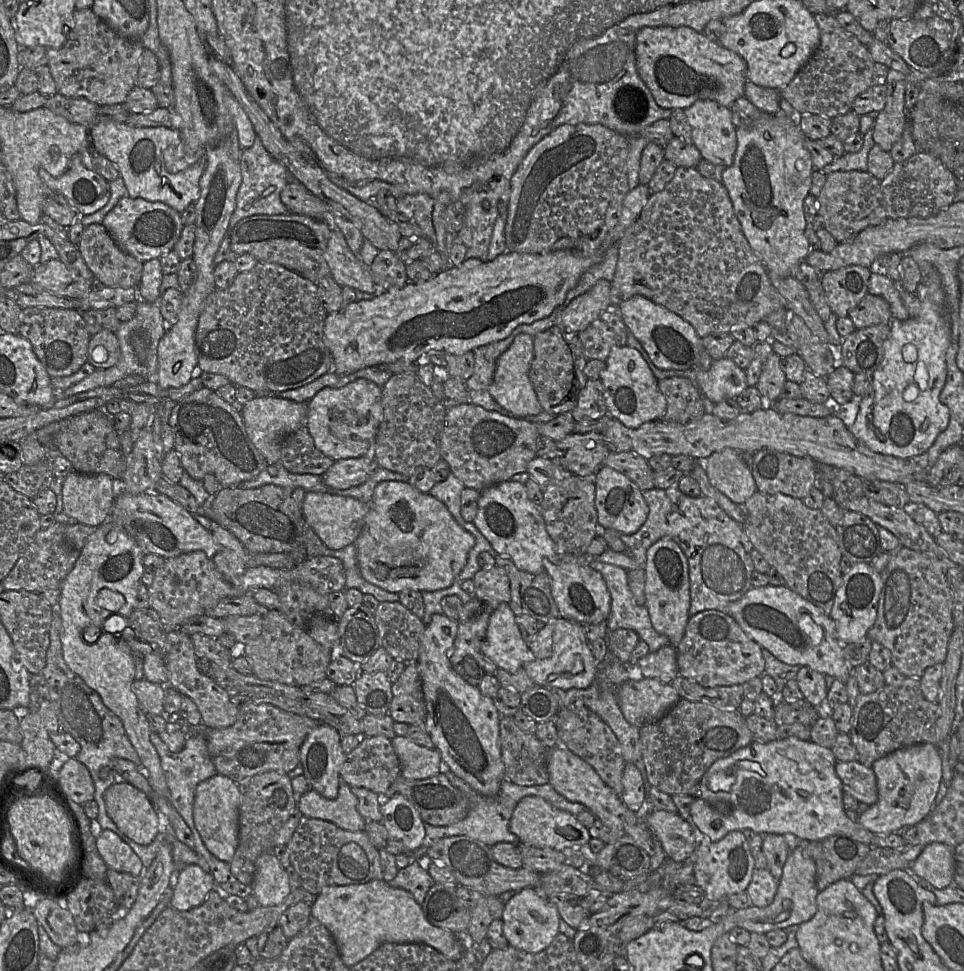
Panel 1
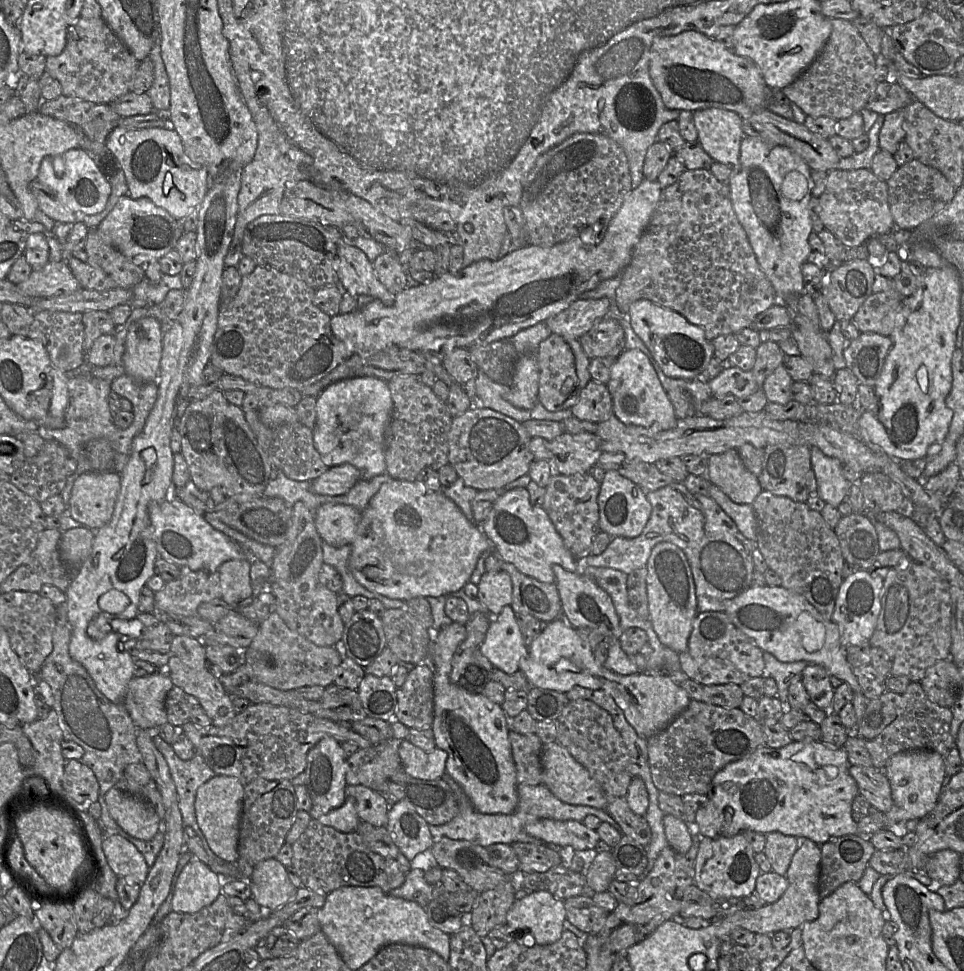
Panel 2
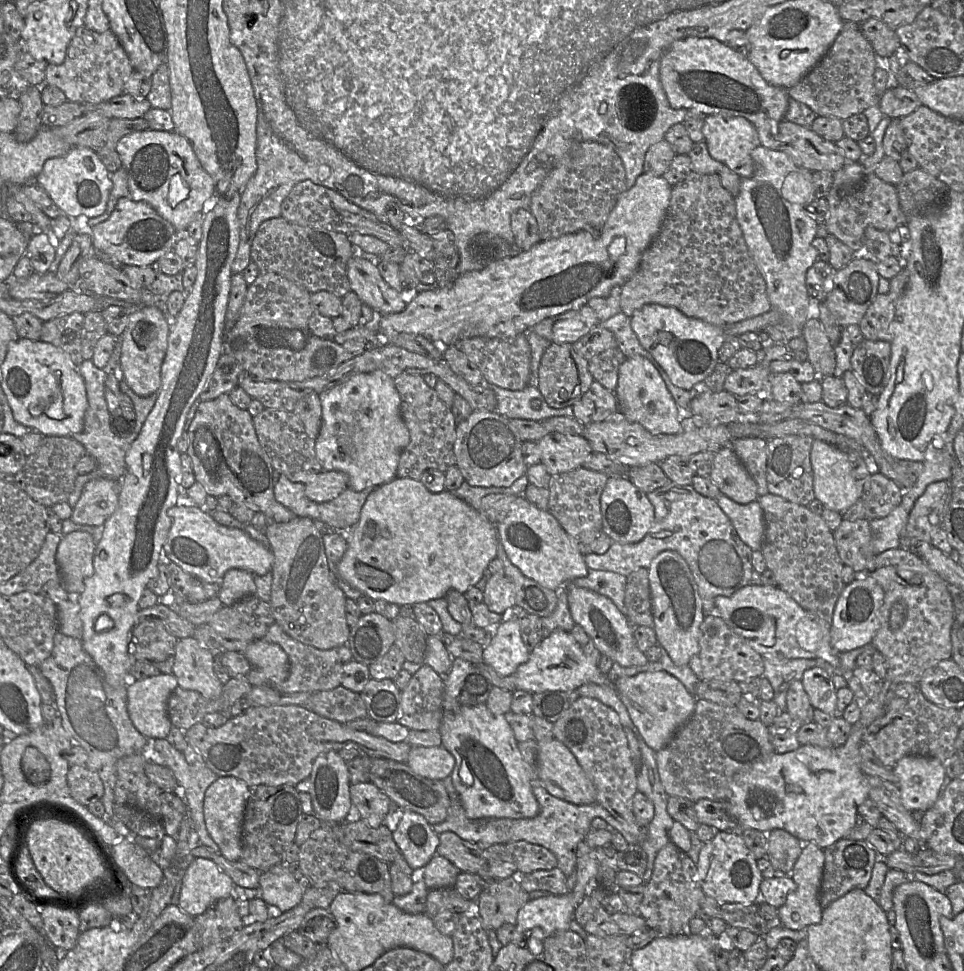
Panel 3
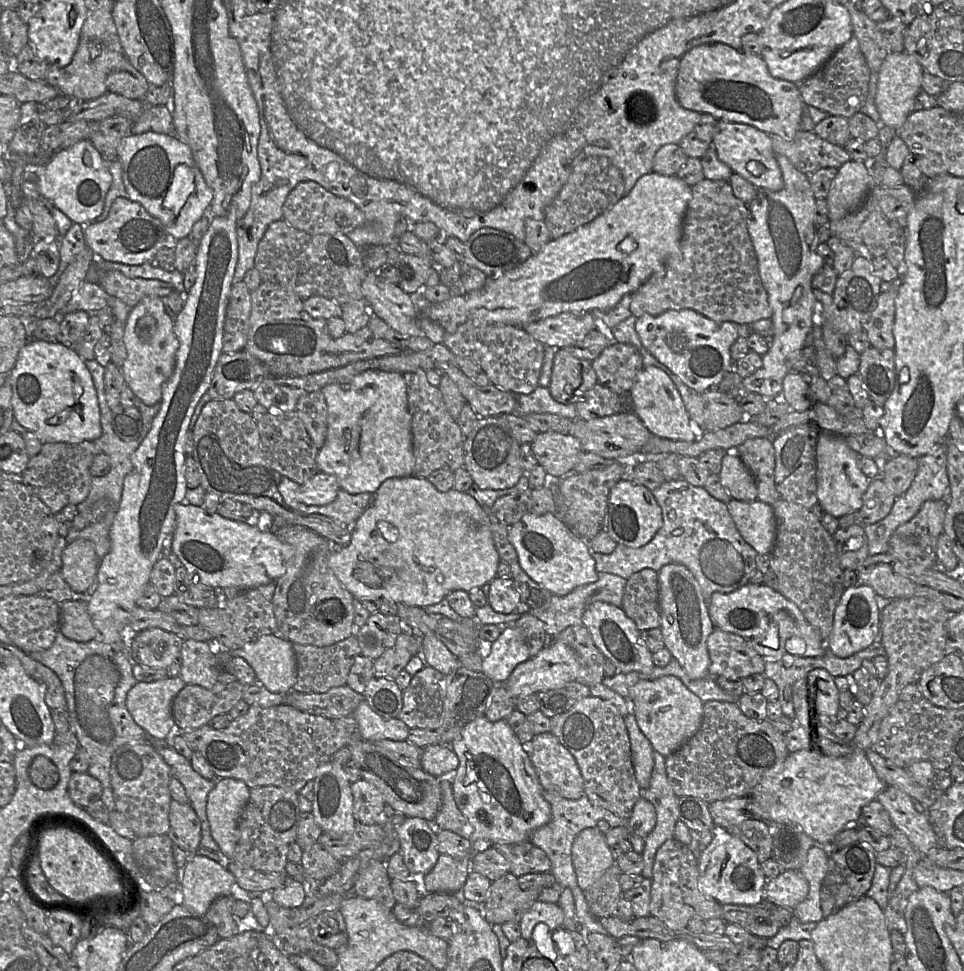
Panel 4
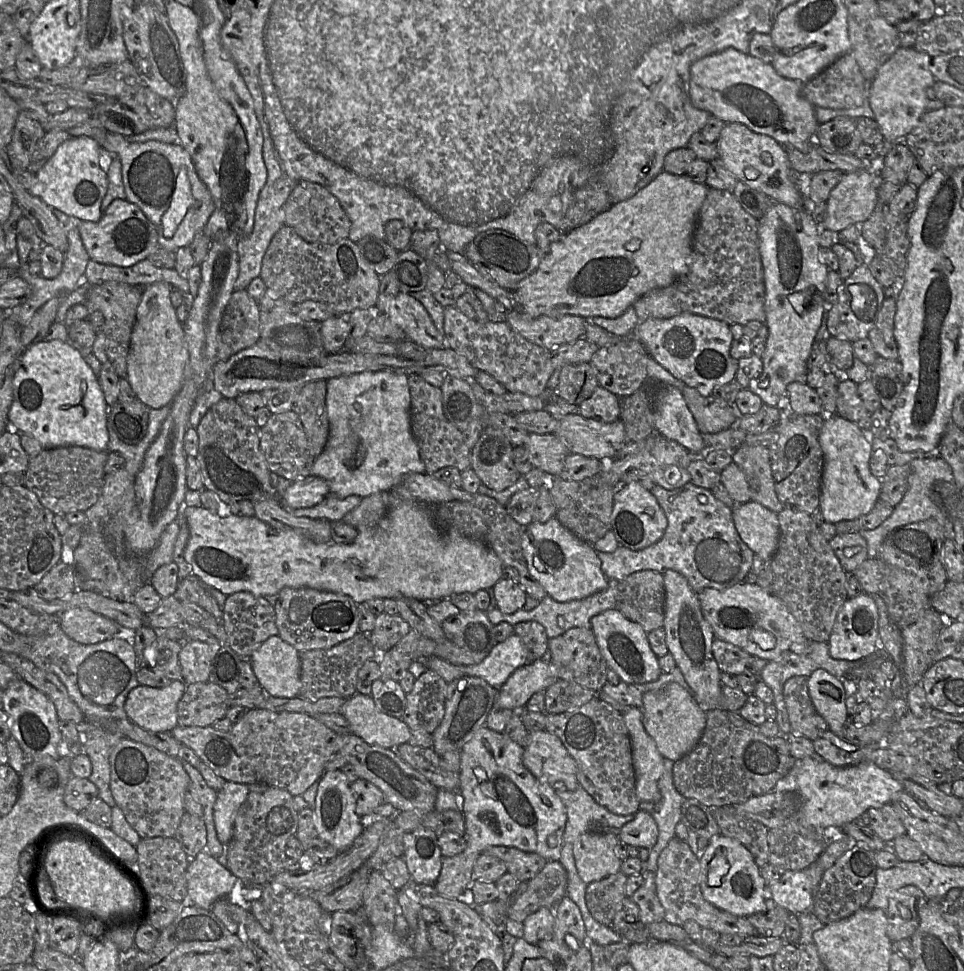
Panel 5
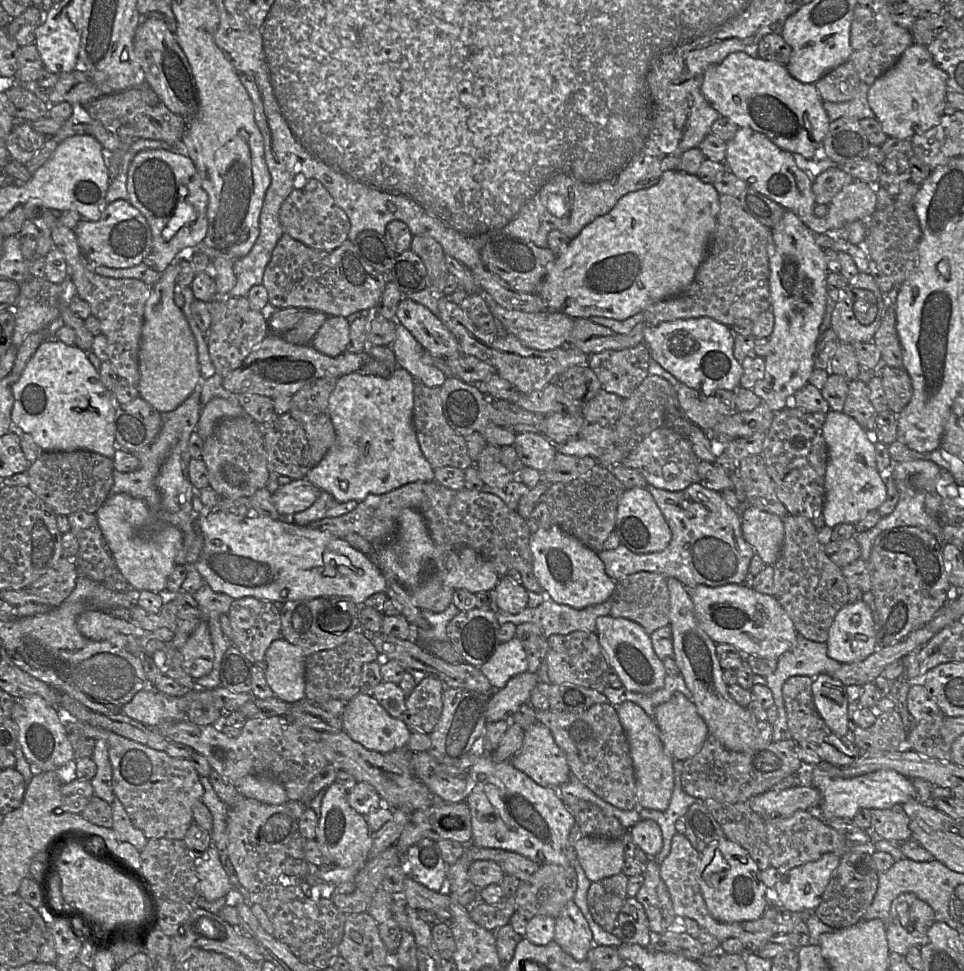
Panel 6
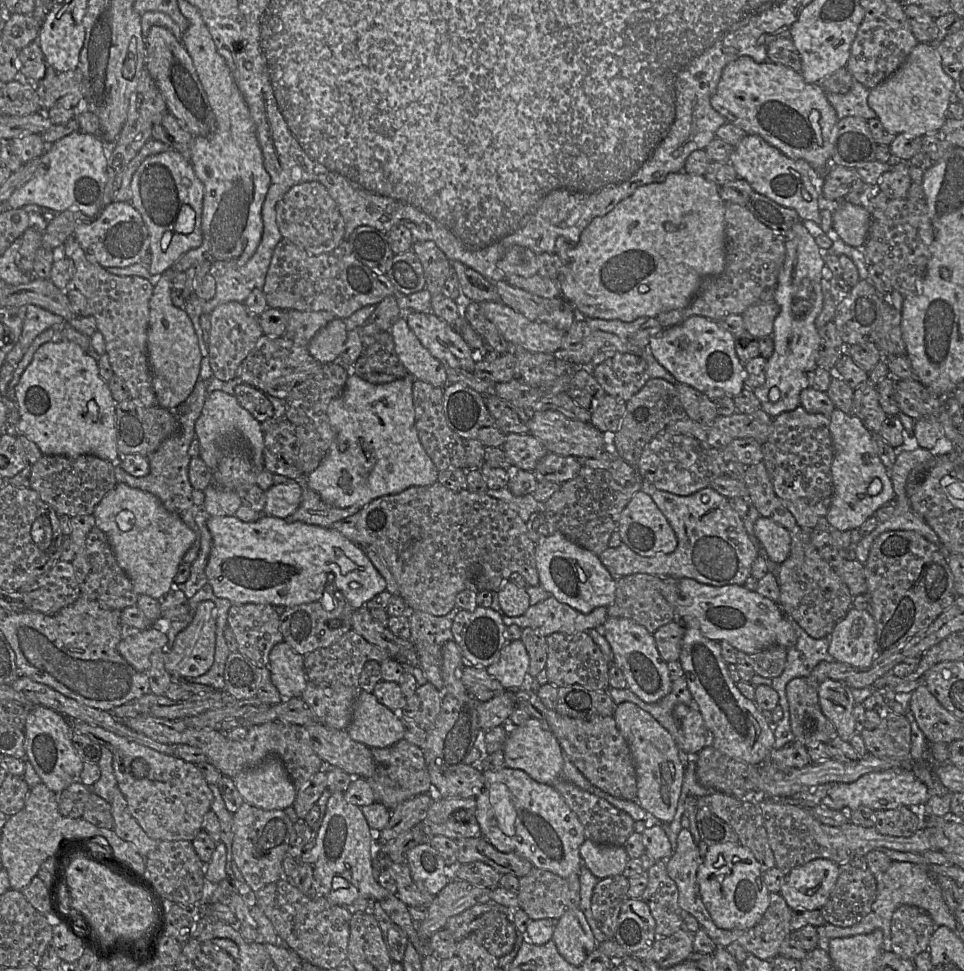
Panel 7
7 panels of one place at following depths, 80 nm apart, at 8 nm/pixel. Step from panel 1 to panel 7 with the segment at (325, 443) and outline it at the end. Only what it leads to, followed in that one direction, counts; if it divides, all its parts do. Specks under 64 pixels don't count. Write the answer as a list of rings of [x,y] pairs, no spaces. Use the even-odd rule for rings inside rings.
[[[349,374],[343,392],[328,406],[327,415],[335,439],[321,464],[306,476],[310,489],[337,508],[364,507],[372,500],[398,494],[412,486],[430,486],[438,482],[439,470],[425,452],[416,429],[413,403],[414,378],[408,374],[390,383],[373,384]]]

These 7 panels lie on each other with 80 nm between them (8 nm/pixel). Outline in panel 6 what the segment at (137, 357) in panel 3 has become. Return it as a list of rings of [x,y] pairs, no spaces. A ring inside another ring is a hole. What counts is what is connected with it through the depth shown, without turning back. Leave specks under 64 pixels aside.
[[[172,261],[151,287],[146,302],[142,338],[139,349],[139,396],[160,413],[175,410],[194,391],[200,382],[200,365],[197,344],[189,323],[173,300],[179,263]]]

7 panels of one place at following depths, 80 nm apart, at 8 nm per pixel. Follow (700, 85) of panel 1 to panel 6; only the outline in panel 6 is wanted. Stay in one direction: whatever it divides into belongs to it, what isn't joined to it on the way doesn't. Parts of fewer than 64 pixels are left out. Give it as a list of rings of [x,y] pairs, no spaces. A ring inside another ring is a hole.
[[[733,52],[720,63],[708,67],[703,75],[701,92],[709,105],[720,116],[728,118],[739,128],[751,128],[764,134],[780,149],[813,159],[821,153],[821,144],[830,120],[823,108],[823,101],[814,84],[804,84],[787,71],[786,67],[773,61],[752,57],[745,52]]]

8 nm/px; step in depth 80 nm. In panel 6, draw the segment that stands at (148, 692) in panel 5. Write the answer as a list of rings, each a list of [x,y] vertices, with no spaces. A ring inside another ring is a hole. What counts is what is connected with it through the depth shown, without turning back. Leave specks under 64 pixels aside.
[[[153,688],[143,689],[121,708],[121,713],[154,728],[163,721],[185,720],[185,712],[178,706],[178,698]]]

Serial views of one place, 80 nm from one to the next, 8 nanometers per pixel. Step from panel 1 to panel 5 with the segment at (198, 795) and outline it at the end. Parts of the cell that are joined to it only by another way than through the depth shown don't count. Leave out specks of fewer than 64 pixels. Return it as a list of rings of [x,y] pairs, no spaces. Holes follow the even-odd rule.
[[[226,781],[217,792],[213,819],[219,841],[227,846],[233,837],[236,815],[249,794],[249,785]]]

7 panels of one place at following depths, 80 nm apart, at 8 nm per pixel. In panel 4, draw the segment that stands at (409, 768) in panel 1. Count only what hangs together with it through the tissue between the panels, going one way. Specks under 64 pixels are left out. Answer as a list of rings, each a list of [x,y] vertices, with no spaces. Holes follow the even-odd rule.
[[[436,744],[423,749],[421,768],[442,779],[451,778],[459,766],[459,758],[450,745]]]

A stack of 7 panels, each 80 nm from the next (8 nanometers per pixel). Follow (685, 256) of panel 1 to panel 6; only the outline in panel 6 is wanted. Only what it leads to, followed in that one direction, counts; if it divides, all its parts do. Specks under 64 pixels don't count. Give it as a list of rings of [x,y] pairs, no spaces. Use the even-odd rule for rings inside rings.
[[[731,195],[719,196],[719,212],[708,245],[707,255],[699,266],[690,287],[681,294],[658,301],[643,313],[647,325],[658,325],[676,319],[710,317],[730,327],[741,318],[755,319],[762,312],[770,309],[769,258],[772,253],[772,229],[764,226],[748,214],[738,198]]]

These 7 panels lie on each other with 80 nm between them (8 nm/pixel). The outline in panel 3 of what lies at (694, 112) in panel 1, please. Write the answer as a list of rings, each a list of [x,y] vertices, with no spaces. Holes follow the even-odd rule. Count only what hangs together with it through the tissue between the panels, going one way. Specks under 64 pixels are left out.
[[[708,115],[703,125],[704,142],[710,156],[726,165],[740,176],[741,179],[749,178],[754,173],[754,161],[752,151],[760,146],[756,127],[746,118],[729,115]]]

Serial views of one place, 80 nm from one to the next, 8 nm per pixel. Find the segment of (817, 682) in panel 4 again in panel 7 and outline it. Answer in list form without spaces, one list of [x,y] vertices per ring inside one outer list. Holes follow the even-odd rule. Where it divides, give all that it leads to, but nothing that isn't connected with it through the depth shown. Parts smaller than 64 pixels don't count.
[[[827,679],[819,684],[818,697],[822,712],[833,723],[838,736],[849,742],[857,728],[852,688],[844,682]]]

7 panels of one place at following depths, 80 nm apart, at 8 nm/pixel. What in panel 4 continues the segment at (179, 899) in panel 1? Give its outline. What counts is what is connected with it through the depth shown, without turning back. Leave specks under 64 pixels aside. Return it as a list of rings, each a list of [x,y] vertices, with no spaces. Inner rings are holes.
[[[192,854],[180,875],[182,905],[197,915],[205,915],[217,898],[230,896],[234,882],[233,874],[218,862]]]

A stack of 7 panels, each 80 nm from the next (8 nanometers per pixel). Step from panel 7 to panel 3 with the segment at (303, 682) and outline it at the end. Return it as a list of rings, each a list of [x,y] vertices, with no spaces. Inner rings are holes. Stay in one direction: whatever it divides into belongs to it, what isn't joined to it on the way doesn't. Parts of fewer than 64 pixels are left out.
[[[263,638],[257,639],[247,646],[243,654],[251,666],[259,670],[270,683],[281,683],[288,678],[289,658],[278,644]]]

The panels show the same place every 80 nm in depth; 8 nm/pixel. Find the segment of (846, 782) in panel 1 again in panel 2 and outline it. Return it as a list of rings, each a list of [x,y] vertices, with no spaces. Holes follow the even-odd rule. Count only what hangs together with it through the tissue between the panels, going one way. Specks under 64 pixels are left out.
[[[851,765],[849,773],[856,781],[858,792],[870,805],[882,813],[888,812],[893,806],[889,780],[883,770],[875,767]]]

